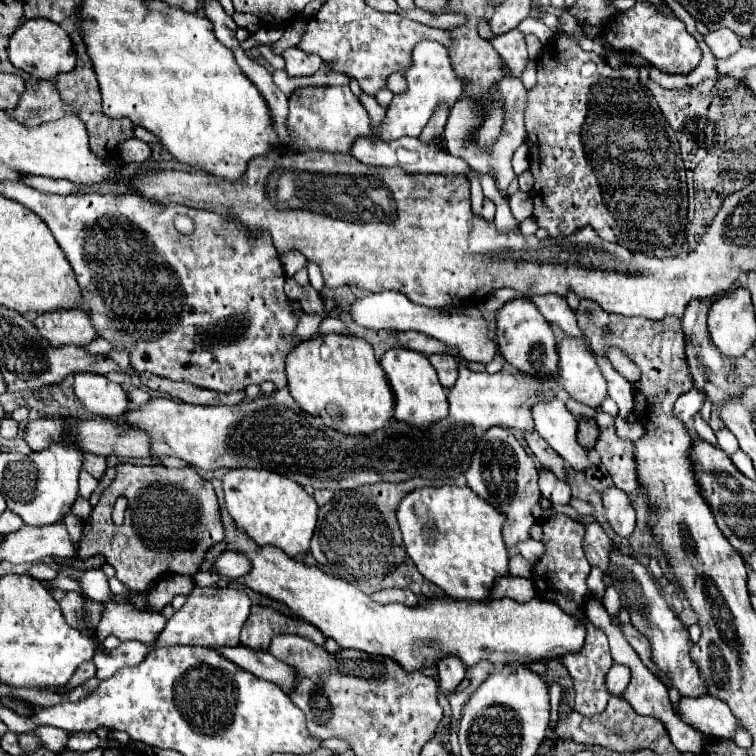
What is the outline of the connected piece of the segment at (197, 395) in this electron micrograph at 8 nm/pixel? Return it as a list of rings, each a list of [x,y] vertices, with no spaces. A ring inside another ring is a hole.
[[[142,373],[140,379],[148,389],[162,393],[162,395],[168,395],[168,397],[178,399],[178,401],[190,403],[190,405],[220,405],[222,403],[220,393],[196,387],[192,383],[176,383],[176,381],[170,381],[166,377],[156,377],[152,373]]]

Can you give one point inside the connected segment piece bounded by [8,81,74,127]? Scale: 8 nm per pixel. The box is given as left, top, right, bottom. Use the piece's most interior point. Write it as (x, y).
(39, 103)

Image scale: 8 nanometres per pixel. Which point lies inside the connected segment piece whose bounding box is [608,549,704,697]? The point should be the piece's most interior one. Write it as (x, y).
(650, 614)

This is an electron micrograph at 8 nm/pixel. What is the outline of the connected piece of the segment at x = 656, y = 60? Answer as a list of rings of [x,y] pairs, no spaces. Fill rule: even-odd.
[[[650,1],[636,3],[624,13],[618,13],[611,19],[603,30],[606,43],[614,51],[630,51],[642,55],[646,61],[650,61],[654,67],[658,67],[664,73],[670,75],[688,75],[694,71],[702,59],[702,51],[696,43],[696,39],[686,31],[684,23],[676,17],[662,15]]]

